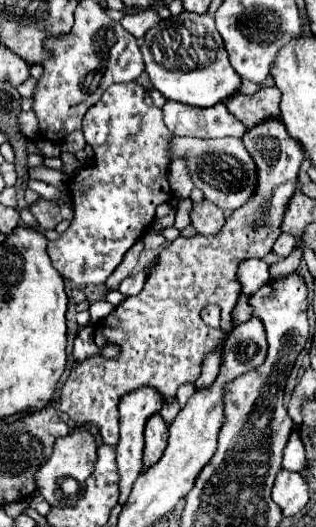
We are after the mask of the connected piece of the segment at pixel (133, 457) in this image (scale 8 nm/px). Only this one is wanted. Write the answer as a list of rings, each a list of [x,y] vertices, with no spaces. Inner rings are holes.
[[[142,388],[142,390],[132,390],[130,394],[122,396],[120,398],[120,404],[118,404],[118,410],[120,410],[120,442],[116,446],[116,462],[118,462],[118,476],[120,476],[120,495],[118,503],[124,505],[126,498],[130,496],[130,490],[132,490],[132,484],[134,480],[142,474],[144,470],[144,462],[142,462],[142,450],[144,450],[144,424],[146,420],[160,412],[164,400],[162,396],[156,392],[156,390],[150,390],[150,388]]]

